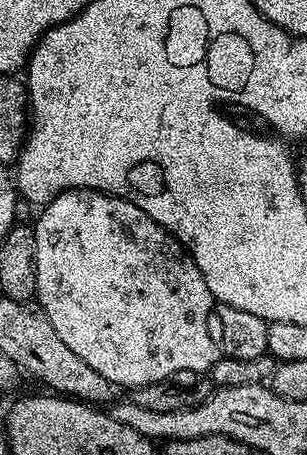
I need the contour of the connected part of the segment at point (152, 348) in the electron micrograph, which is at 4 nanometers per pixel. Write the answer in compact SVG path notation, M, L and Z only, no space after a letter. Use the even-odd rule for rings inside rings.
M65 190L62 194L55 195L40 211L41 214L33 226L35 234L35 252L37 253L37 288L35 301L43 308L47 320L51 320L55 333L63 339L63 344L83 360L83 364L91 364L99 376L103 376L114 387L132 388L151 384L152 382L164 382L174 376L181 376L186 370L189 376L201 376L204 372L212 371L219 357L219 342L209 331L211 315L215 310L215 299L211 296L211 288L207 288L207 280L203 280L203 272L195 264L195 260L189 255L189 251L173 237L169 231L159 225L147 212L143 212L135 204L131 204L125 198L119 198L115 194L101 194L97 190Z

